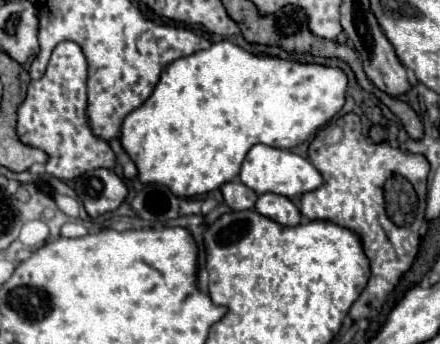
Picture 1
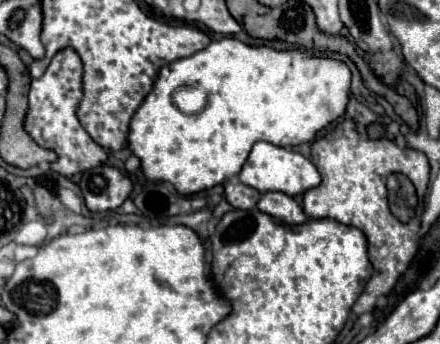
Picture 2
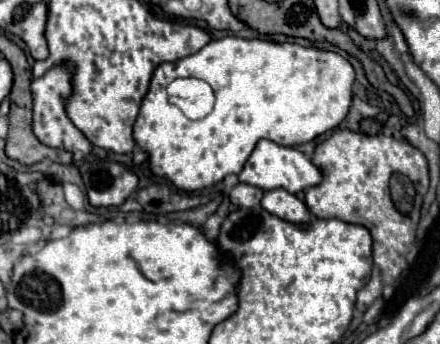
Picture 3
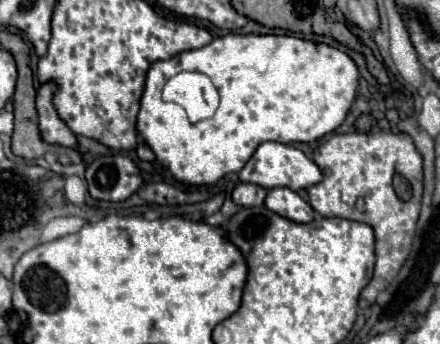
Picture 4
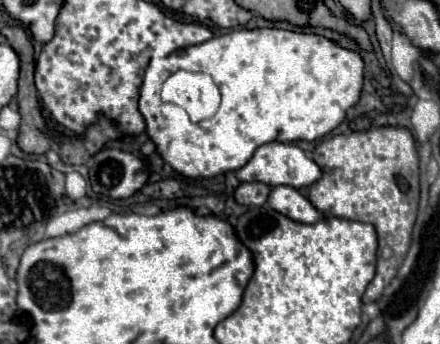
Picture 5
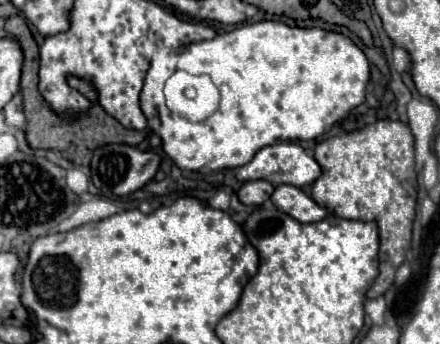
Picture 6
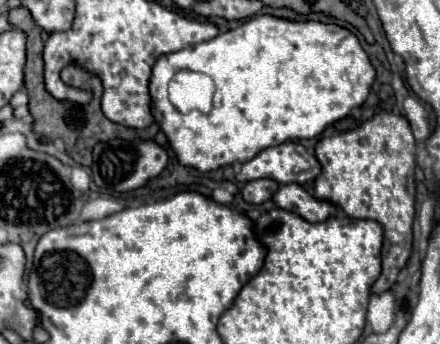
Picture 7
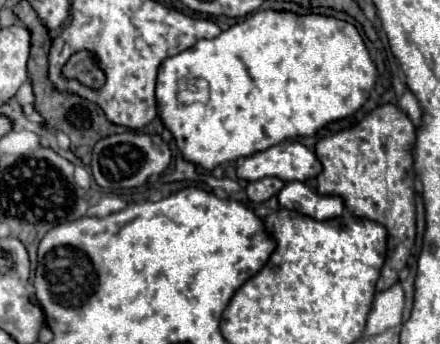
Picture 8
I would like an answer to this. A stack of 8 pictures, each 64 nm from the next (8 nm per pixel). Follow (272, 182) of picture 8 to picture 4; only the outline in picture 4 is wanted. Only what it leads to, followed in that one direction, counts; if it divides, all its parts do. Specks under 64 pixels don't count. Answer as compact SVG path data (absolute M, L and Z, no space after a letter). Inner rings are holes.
M240 182L232 190L232 200L238 206L262 206L264 196L266 196L266 190L262 186L256 186L256 184L242 184Z

